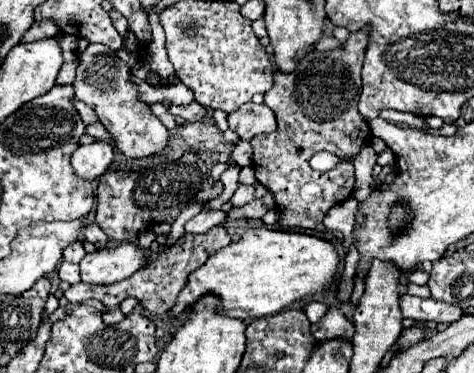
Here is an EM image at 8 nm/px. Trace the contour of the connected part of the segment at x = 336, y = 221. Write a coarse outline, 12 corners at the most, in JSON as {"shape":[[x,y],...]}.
{"shape":[[357,200],[337,204],[325,216],[325,228],[345,234],[345,254],[353,242],[351,228]]}

